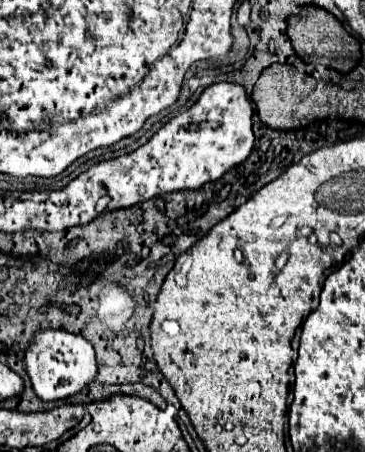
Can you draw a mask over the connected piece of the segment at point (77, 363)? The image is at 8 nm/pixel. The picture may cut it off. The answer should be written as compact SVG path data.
M46 329L46 331L34 333L24 353L24 369L30 377L34 393L42 401L64 399L82 391L94 379L98 371L94 347L84 337L64 331L64 329Z

